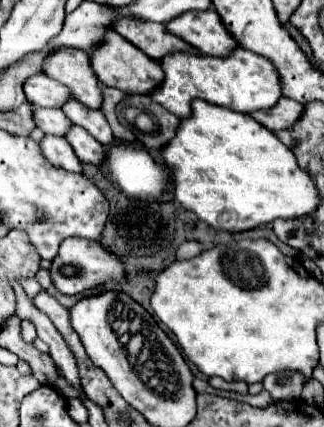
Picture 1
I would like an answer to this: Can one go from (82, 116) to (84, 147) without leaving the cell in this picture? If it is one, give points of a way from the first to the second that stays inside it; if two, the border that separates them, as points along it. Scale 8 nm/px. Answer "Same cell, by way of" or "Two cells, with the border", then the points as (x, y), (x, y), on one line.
Two cells, with the border (72, 125), (81, 126), (97, 142), (106, 147)

